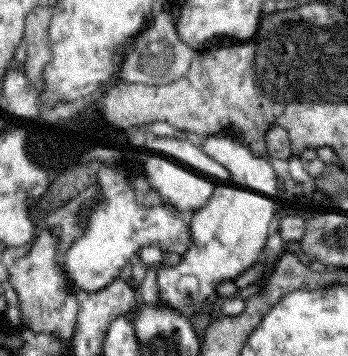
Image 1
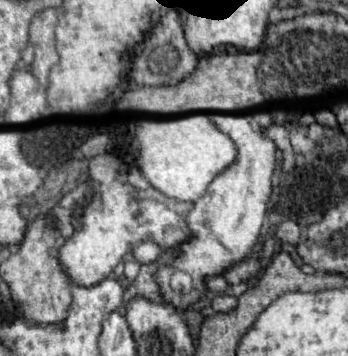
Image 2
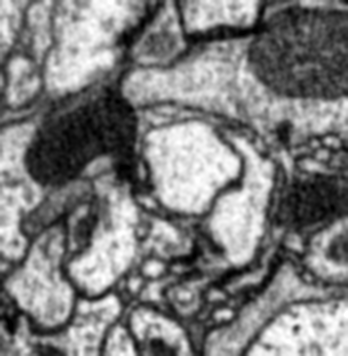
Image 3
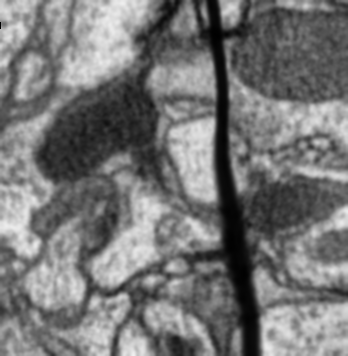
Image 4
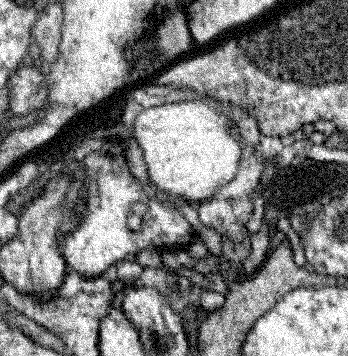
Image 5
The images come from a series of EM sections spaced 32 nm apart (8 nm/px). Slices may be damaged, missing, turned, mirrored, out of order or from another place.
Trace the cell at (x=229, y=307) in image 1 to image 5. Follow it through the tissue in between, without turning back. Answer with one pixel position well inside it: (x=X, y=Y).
(x=209, y=299)

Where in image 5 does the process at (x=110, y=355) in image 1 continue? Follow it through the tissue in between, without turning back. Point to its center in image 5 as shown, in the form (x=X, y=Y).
(x=121, y=345)

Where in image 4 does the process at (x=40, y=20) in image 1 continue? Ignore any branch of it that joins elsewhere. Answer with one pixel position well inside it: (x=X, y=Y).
(x=57, y=11)

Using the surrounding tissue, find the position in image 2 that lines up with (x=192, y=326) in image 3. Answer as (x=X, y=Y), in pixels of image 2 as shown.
(x=189, y=313)

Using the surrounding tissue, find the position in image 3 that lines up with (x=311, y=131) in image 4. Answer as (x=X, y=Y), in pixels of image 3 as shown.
(x=322, y=129)

